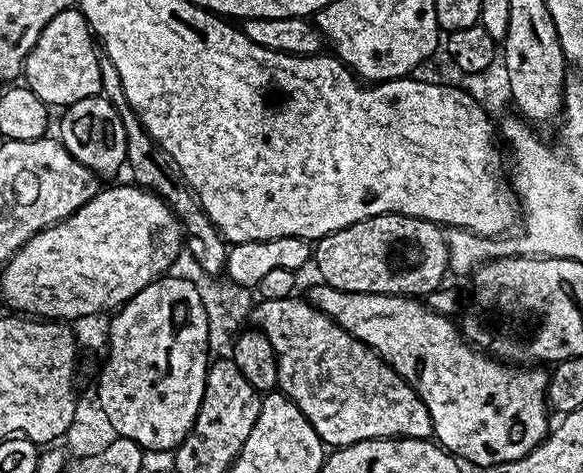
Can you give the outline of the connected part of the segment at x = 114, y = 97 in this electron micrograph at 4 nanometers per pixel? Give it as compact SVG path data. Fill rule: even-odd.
M101 56L100 74L102 75L100 92L110 103L110 107L118 111L118 119L122 119L122 128L126 131L126 165L129 170L132 168L131 180L140 188L148 189L154 195L158 195L173 207L193 204L192 188L186 183L182 171L178 171L174 159L170 159L170 155L166 155L166 151L162 151L158 143L142 127L140 116L130 107L126 91L122 91L122 79L118 75L118 67L114 67L114 63L110 63L110 59L106 56Z

